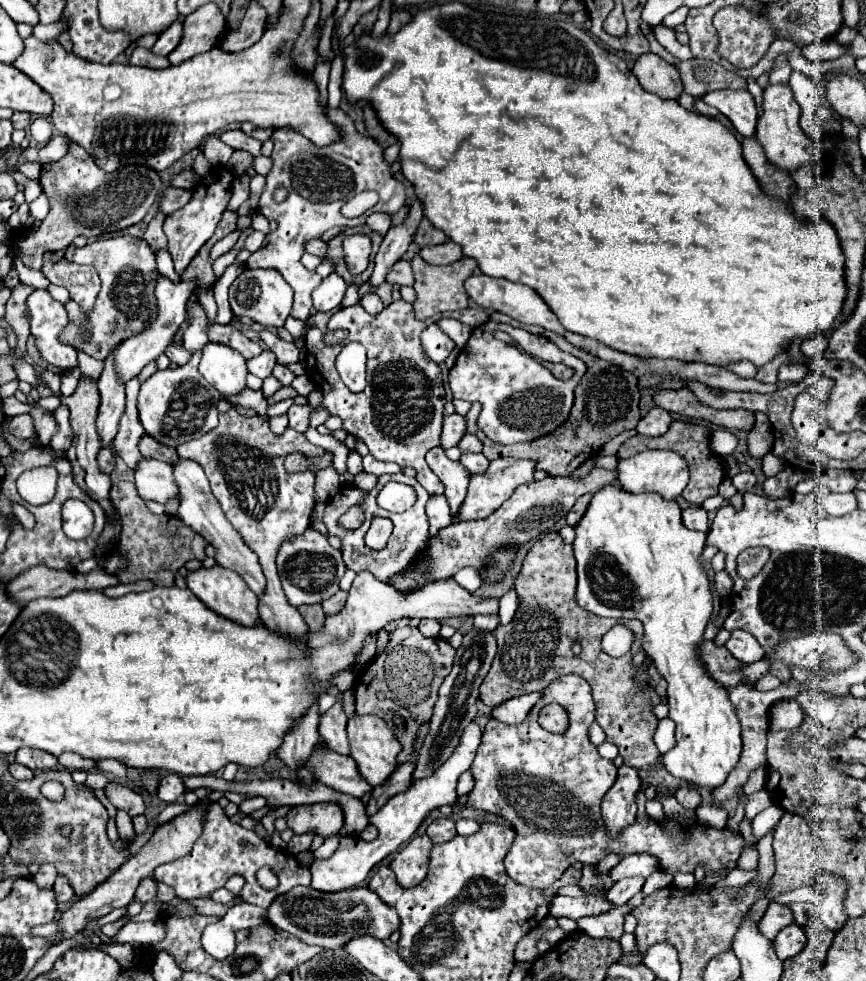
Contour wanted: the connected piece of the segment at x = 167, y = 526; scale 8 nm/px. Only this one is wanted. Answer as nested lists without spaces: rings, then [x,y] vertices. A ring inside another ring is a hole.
[[[118,482],[110,490],[110,498],[122,518],[122,536],[120,536],[120,556],[126,558],[126,568],[116,574],[120,582],[138,582],[150,580],[156,586],[172,586],[174,574],[192,558],[204,560],[206,540],[192,534],[188,526],[182,524],[176,516],[156,516],[148,510],[144,500],[138,496],[134,482]]]

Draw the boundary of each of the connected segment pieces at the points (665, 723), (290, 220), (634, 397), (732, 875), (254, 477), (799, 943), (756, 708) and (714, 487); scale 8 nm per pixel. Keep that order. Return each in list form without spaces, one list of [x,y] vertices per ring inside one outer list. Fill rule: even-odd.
[[[664,718],[658,722],[658,728],[656,728],[656,734],[654,734],[654,742],[660,750],[660,754],[668,752],[674,748],[676,740],[674,740],[674,724],[670,718]]]
[[[278,128],[274,130],[272,140],[272,168],[266,174],[266,186],[258,200],[258,212],[268,220],[276,220],[278,230],[266,236],[264,246],[258,252],[254,252],[244,266],[278,270],[294,290],[292,316],[298,320],[308,320],[312,312],[310,294],[322,282],[322,278],[316,272],[310,272],[302,266],[300,256],[304,254],[304,244],[312,238],[320,238],[320,234],[334,226],[362,226],[366,224],[366,218],[374,212],[398,212],[404,206],[406,192],[404,186],[392,178],[390,166],[382,158],[382,148],[368,136],[344,134],[344,140],[318,148],[310,140],[304,140],[300,132],[292,132],[292,128]],[[280,184],[288,190],[288,198],[286,202],[276,204],[272,200],[272,192]],[[364,190],[378,192],[378,204],[360,218],[344,218],[340,214],[342,204],[346,204],[350,198]]]
[[[552,332],[544,334],[548,340],[552,340],[560,350],[574,354],[586,364],[586,374],[580,378],[580,386],[576,386],[574,392],[574,406],[568,416],[568,420],[556,428],[556,432],[550,432],[548,436],[542,436],[540,440],[532,440],[528,444],[514,444],[514,446],[504,446],[488,440],[484,432],[480,434],[478,430],[478,414],[480,414],[480,404],[472,404],[466,422],[468,422],[468,434],[478,436],[484,442],[484,456],[488,460],[496,460],[500,456],[514,456],[514,458],[532,458],[538,460],[538,470],[546,470],[550,476],[570,476],[580,464],[584,464],[588,458],[600,454],[602,446],[618,436],[624,430],[636,428],[640,420],[640,410],[638,410],[638,400],[640,400],[640,390],[638,390],[638,380],[632,372],[614,366],[606,360],[600,360],[580,348],[574,348],[570,342],[566,342],[562,336],[556,336]]]
[[[740,868],[732,870],[724,879],[717,883],[718,888],[737,887],[748,884],[756,876],[756,870],[746,871]]]
[[[230,408],[228,412],[220,414],[220,422],[212,432],[190,440],[176,450],[182,458],[202,464],[212,492],[224,510],[224,516],[260,558],[266,576],[264,596],[258,604],[260,620],[270,628],[280,630],[282,634],[286,632],[286,636],[304,636],[308,626],[302,620],[298,608],[290,606],[282,592],[276,570],[276,552],[286,538],[302,534],[310,526],[310,516],[316,504],[314,472],[308,470],[300,474],[288,474],[284,470],[284,458],[290,452],[322,456],[324,448],[310,444],[304,434],[292,428],[288,428],[284,436],[274,436],[268,422],[264,422],[260,416],[244,418]]]
[[[790,924],[786,926],[778,936],[776,940],[772,942],[774,944],[774,950],[776,950],[776,956],[780,960],[788,960],[788,958],[794,958],[806,944],[806,934],[802,930],[802,926],[798,924]]]
[[[788,680],[788,682],[782,682],[780,688],[776,690],[770,690],[770,692],[760,692],[756,688],[748,688],[744,684],[738,684],[734,688],[728,688],[730,692],[730,700],[738,712],[738,718],[740,718],[740,724],[742,724],[742,754],[740,754],[740,760],[736,764],[736,768],[730,772],[730,776],[726,778],[726,782],[722,786],[718,786],[714,790],[714,800],[716,804],[722,804],[724,800],[728,800],[730,796],[738,796],[738,788],[746,784],[748,780],[748,774],[758,768],[760,764],[766,762],[766,734],[768,734],[768,708],[772,706],[772,702],[776,700],[792,700],[796,698],[804,688],[808,688],[808,684],[802,684],[798,680]]]
[[[676,420],[676,422],[672,422],[670,430],[664,436],[660,436],[660,438],[646,438],[642,434],[636,434],[634,438],[626,440],[620,446],[618,460],[630,458],[630,456],[640,454],[644,450],[674,450],[674,452],[680,452],[680,456],[684,456],[684,460],[688,460],[688,468],[690,468],[690,482],[684,488],[682,498],[688,500],[694,506],[702,506],[702,502],[706,498],[718,494],[718,484],[724,480],[724,464],[722,464],[722,458],[712,454],[708,442],[710,442],[710,428],[704,428],[700,424],[690,424],[690,422],[678,422]]]

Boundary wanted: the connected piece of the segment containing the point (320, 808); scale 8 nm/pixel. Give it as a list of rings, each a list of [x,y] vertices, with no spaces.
[[[316,802],[316,804],[294,806],[286,818],[288,818],[288,828],[294,834],[314,832],[322,838],[340,834],[340,828],[344,826],[342,808],[336,802]]]

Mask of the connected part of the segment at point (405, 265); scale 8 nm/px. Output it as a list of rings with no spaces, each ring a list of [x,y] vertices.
[[[408,260],[396,262],[386,280],[388,280],[390,284],[396,284],[396,286],[412,286],[412,284],[414,284],[414,276],[412,276],[412,266],[410,266],[410,262],[408,262]]]

